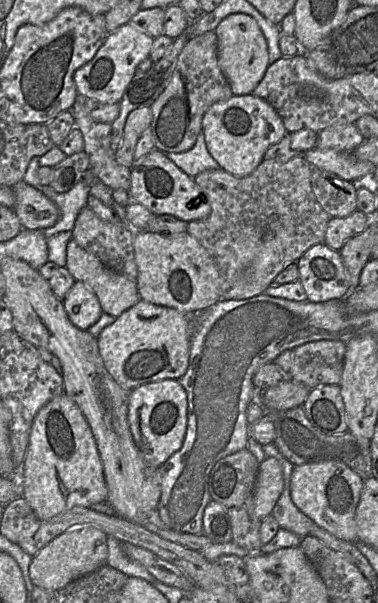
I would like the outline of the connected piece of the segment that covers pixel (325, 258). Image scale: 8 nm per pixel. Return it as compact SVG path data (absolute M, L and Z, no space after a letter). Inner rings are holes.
M324 242L310 247L296 262L298 280L306 300L319 303L342 299L351 291L349 277L339 251Z

